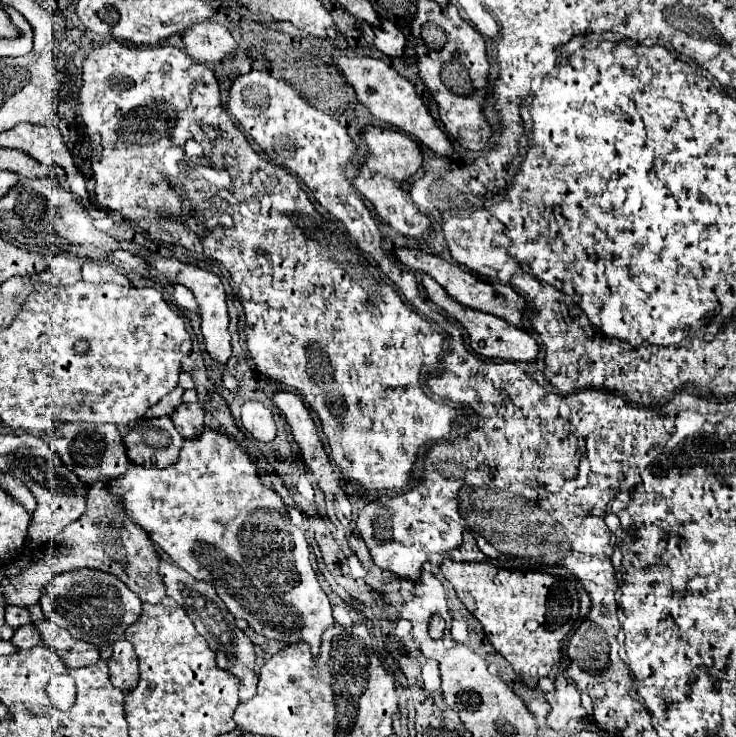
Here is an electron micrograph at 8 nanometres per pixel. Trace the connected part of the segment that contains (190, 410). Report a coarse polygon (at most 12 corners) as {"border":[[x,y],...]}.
{"border":[[182,403],[172,421],[182,437],[198,437],[204,429],[200,403]]}

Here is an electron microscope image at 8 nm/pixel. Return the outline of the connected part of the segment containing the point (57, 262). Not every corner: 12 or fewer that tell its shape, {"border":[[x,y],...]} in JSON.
{"border":[[54,255],[38,275],[44,285],[70,285],[82,279],[82,261]]}

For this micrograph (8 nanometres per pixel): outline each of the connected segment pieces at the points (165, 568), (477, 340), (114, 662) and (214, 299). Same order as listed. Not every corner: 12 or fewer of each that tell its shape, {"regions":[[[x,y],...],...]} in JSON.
{"regions":[[[160,559],[166,595],[186,609],[218,667],[254,697],[254,645],[214,587]],[[430,275],[428,299],[466,329],[478,355],[534,361],[524,329],[460,305]],[[126,639],[112,645],[106,661],[114,687],[126,691],[138,681],[136,653]],[[164,259],[160,273],[188,287],[212,359],[232,355],[226,292],[218,275]]]}

